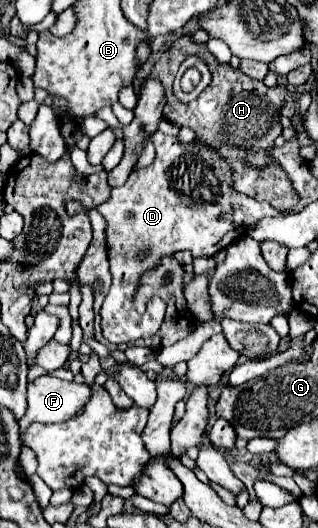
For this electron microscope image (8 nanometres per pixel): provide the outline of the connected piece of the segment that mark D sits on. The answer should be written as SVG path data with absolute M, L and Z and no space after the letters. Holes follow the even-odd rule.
M155 132L151 140L157 150L155 162L149 168L133 170L127 182L119 188L113 188L111 198L105 204L97 206L97 210L107 222L107 248L109 248L109 262L113 274L111 290L101 306L101 328L103 328L103 336L113 344L149 338L159 330L161 322L165 320L165 302L161 298L149 300L147 310L143 314L139 314L131 304L133 288L137 288L137 276L141 276L145 268L153 268L153 264L157 264L157 260L165 256L165 252L175 254L179 250L191 250L195 258L215 256L215 252L227 248L233 238L243 236L261 218L279 216L279 212L269 202L257 202L251 196L237 194L231 188L233 182L231 182L229 166L225 164L225 160L217 156L217 152L213 152L205 144L201 142L183 144L175 136L165 136L161 132ZM221 214L225 214L227 220L217 220Z

